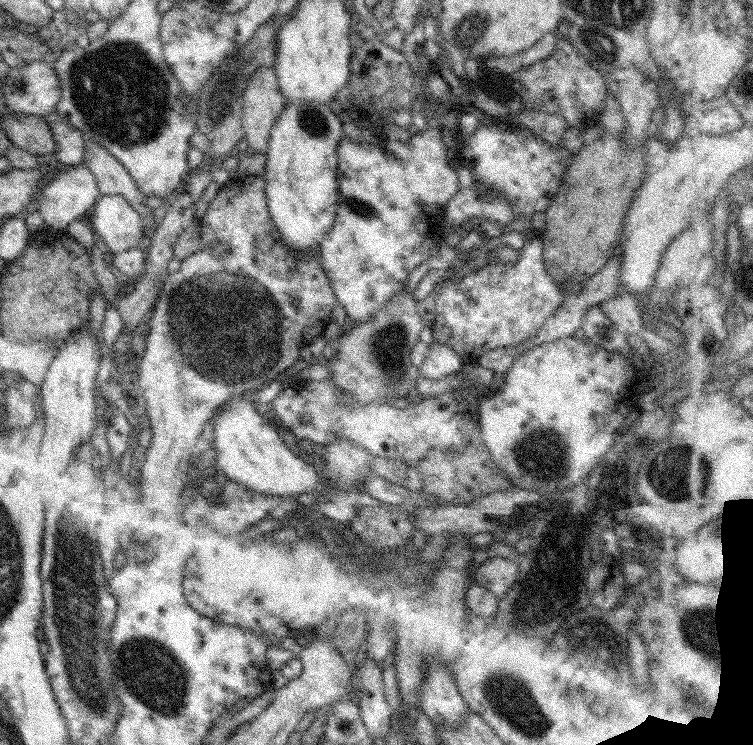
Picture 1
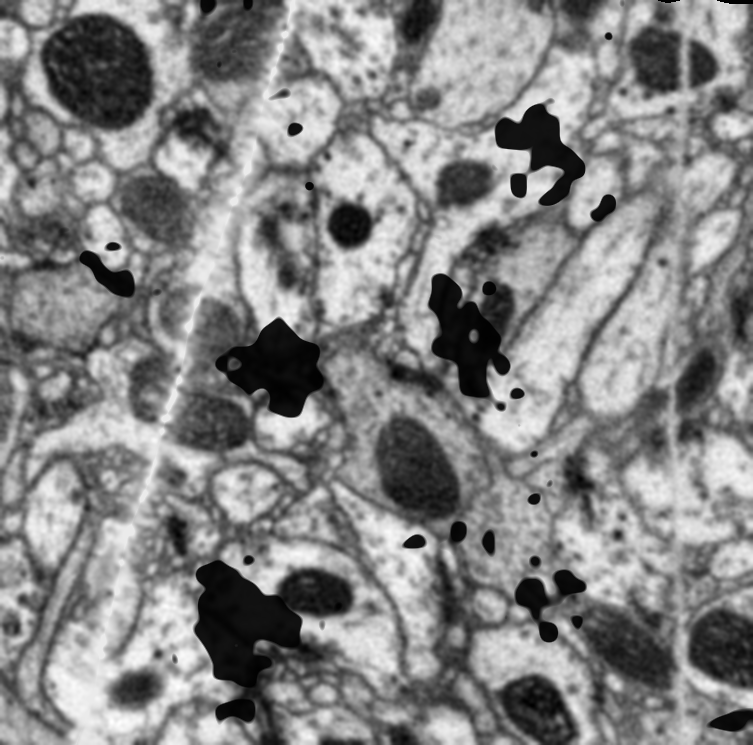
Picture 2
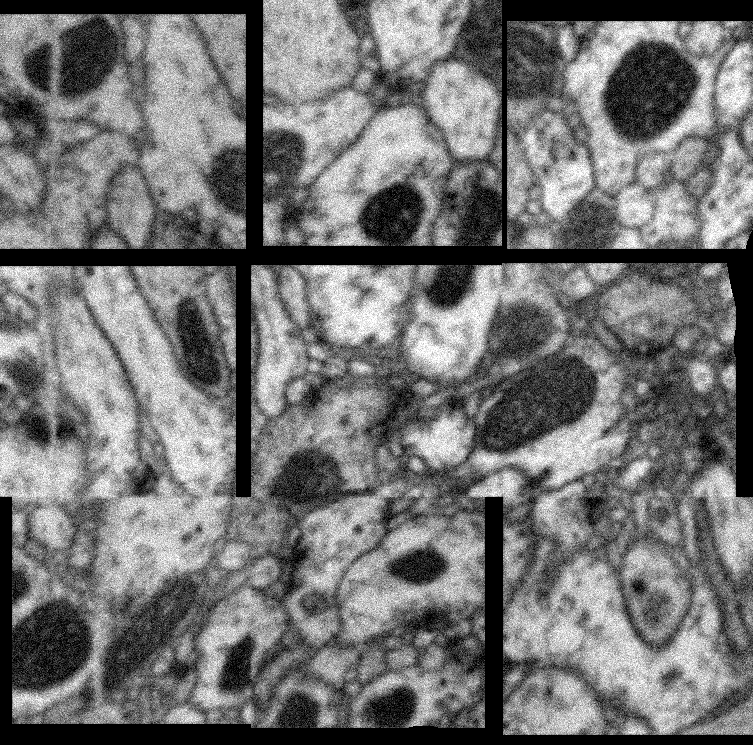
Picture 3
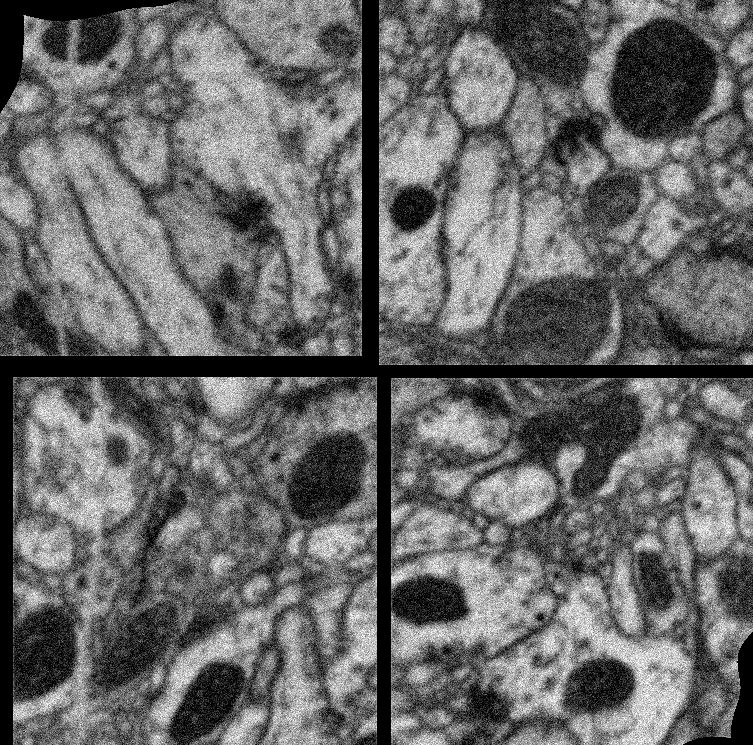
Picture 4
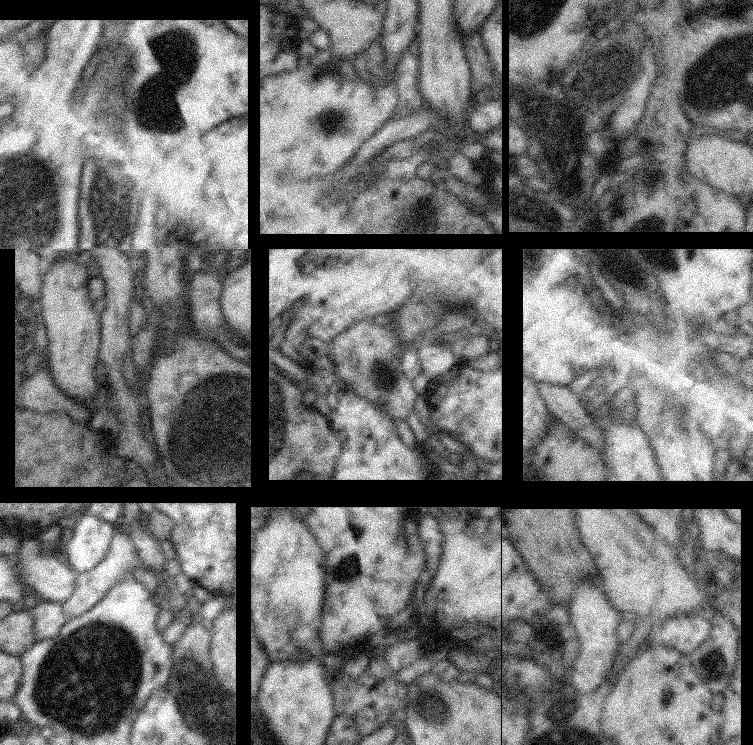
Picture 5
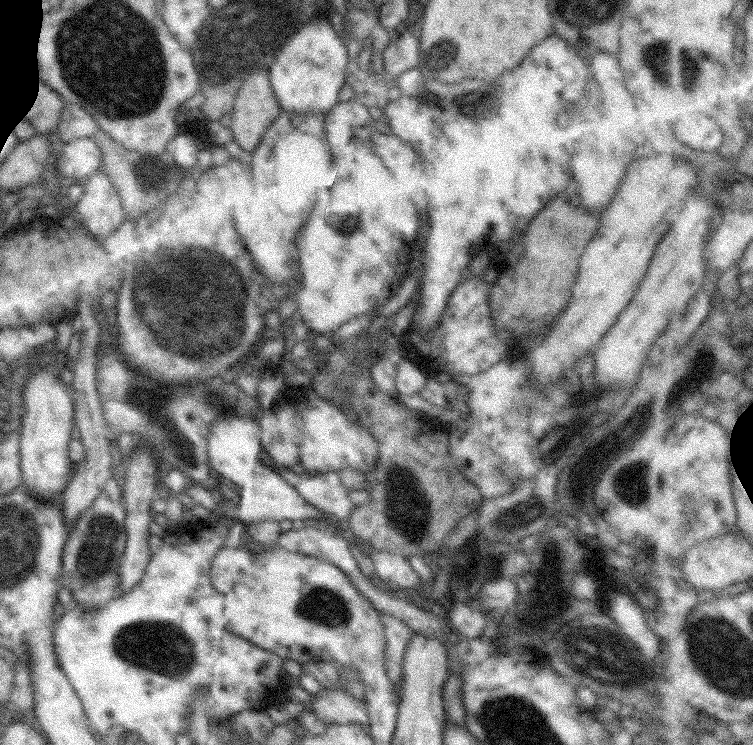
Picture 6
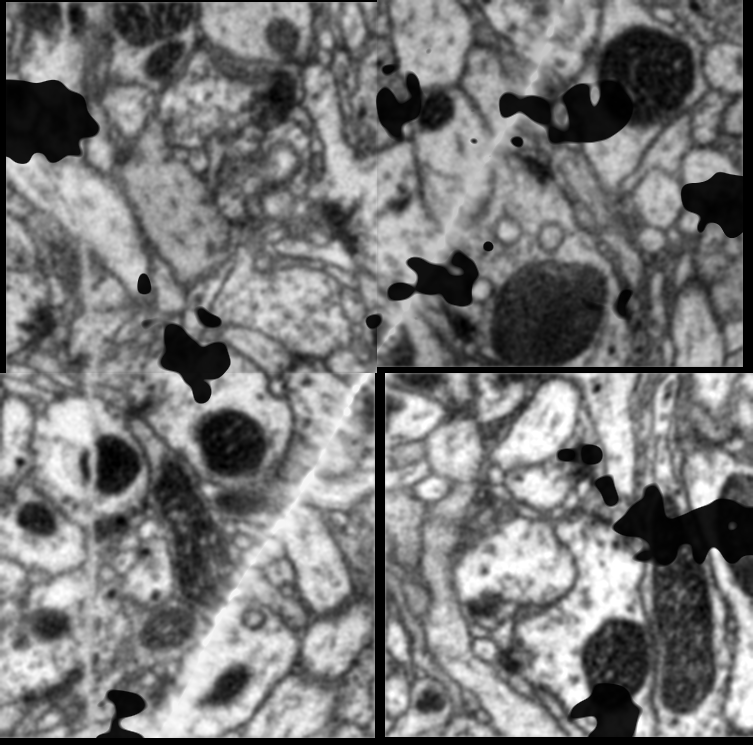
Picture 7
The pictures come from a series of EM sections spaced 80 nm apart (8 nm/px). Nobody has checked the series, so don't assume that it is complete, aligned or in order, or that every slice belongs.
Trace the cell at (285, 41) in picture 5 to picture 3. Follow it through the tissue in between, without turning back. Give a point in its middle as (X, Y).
(582, 625)

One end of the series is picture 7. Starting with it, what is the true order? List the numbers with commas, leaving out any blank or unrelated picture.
7, 1, 5, 6, 4, 2, 3

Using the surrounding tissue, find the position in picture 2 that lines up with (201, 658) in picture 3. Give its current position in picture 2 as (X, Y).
(579, 695)

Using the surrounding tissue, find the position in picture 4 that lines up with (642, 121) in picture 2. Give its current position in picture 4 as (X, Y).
(112, 94)

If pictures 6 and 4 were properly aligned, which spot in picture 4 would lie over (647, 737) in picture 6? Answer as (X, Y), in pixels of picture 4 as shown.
(104, 730)

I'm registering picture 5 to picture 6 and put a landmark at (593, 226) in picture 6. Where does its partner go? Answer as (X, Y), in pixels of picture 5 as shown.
(578, 539)

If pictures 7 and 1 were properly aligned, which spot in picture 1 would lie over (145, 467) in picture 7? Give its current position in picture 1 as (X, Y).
(639, 477)

